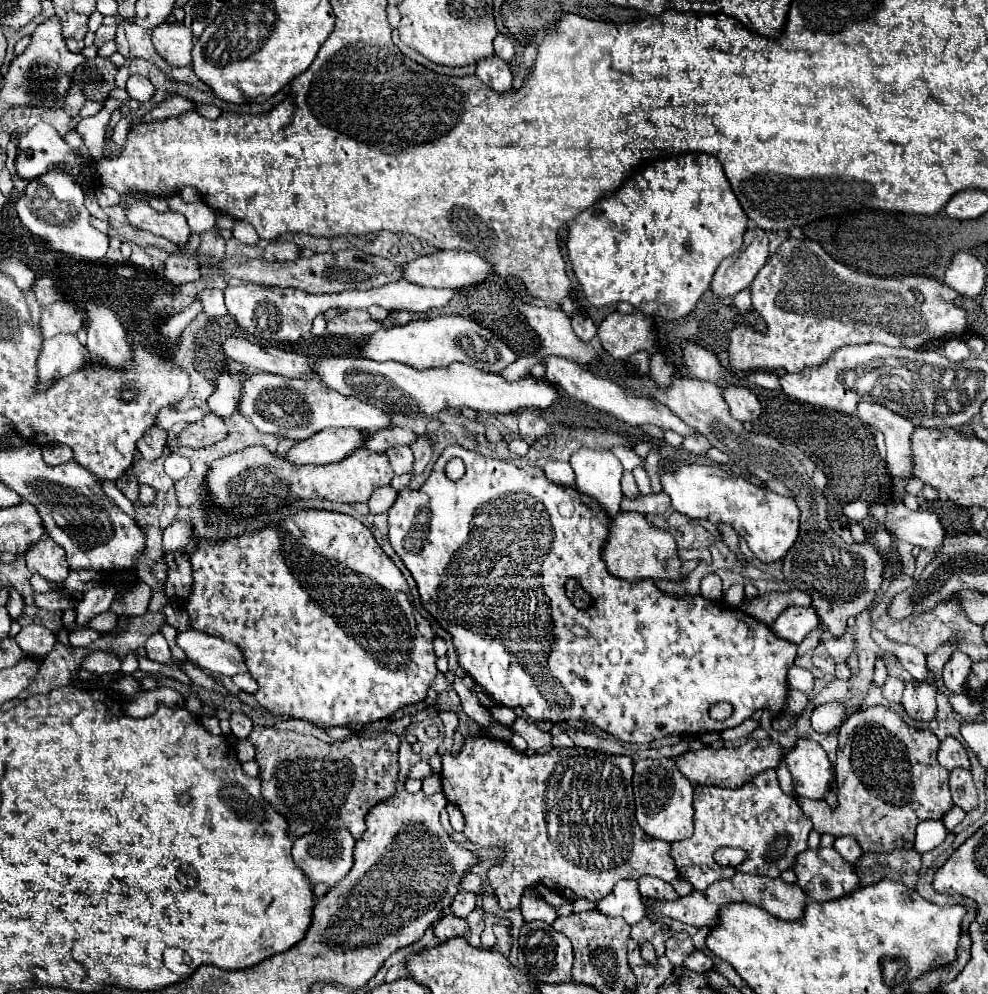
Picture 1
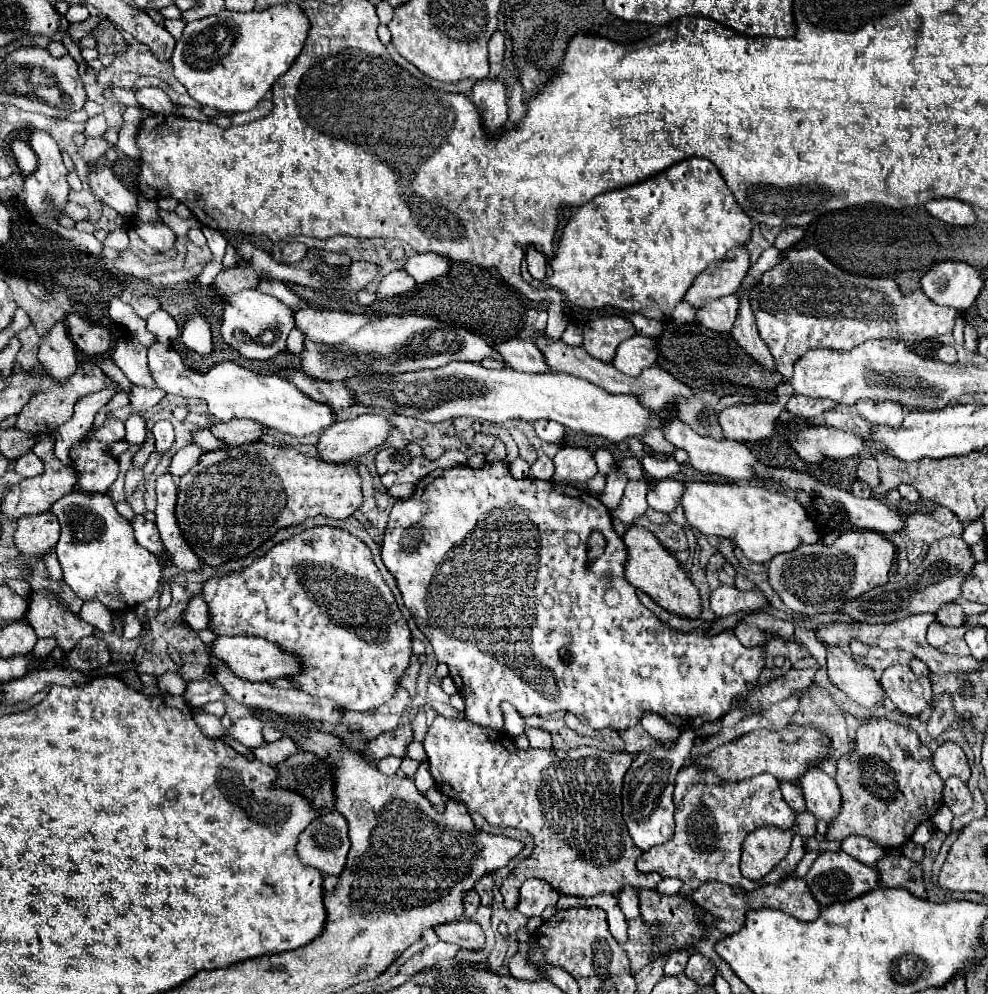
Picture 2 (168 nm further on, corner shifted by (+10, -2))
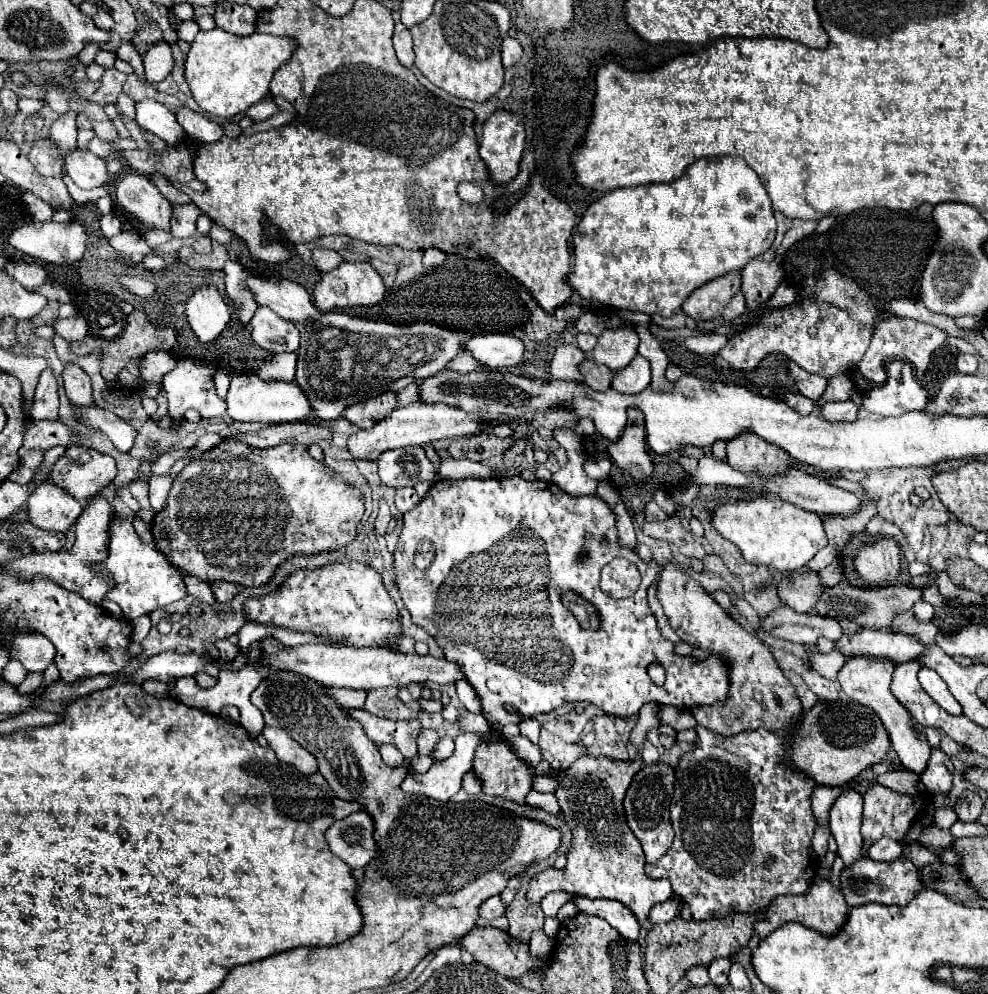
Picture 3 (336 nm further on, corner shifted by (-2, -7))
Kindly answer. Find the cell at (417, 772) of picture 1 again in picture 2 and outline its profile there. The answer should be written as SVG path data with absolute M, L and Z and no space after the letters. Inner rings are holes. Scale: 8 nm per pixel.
M387 757L387 759L383 759L381 763L379 763L379 769L385 773L385 775L397 775L397 771L399 771L399 767L401 767L401 757Z

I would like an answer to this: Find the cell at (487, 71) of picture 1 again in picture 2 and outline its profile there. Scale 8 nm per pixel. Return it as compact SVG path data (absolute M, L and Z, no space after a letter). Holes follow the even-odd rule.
M481 79L473 85L471 101L479 107L483 123L491 133L497 133L507 121L505 85L495 79Z

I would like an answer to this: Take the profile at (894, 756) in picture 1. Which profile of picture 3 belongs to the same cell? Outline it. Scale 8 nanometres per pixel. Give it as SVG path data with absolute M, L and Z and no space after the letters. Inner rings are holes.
M873 784L865 790L863 796L865 804L863 804L863 828L861 834L865 840L879 840L883 836L889 836L897 842L901 842L907 834L907 830L911 828L911 824L919 818L921 810L931 802L931 798L923 798L923 796L903 796L899 792L893 792L881 784Z

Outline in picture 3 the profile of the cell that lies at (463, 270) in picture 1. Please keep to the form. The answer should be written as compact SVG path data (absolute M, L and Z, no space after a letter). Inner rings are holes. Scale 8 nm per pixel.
M343 262L339 268L321 276L315 286L315 306L323 312L333 308L351 308L351 306L373 306L383 300L386 293L379 272L369 262Z

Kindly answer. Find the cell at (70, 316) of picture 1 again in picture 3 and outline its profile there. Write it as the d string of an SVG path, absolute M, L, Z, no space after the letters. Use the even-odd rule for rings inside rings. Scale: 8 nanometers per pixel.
M67 364L63 370L63 384L67 398L75 406L91 406L93 404L93 388L91 378L75 364Z

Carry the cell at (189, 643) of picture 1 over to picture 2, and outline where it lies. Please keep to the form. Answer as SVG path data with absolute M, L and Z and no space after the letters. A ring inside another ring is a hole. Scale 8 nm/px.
M217 637L211 645L207 645L207 655L219 659L237 677L247 679L247 681L277 679L277 677L293 675L301 669L299 661L293 655L287 655L281 647L275 647L273 643L269 643L265 639L255 639L255 637Z

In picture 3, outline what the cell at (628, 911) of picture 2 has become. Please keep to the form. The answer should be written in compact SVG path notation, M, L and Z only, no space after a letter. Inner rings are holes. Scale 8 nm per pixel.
M671 896L669 900L657 904L653 910L651 910L651 916L649 920L651 922L671 922L673 918L677 918L681 912L681 900L677 896Z

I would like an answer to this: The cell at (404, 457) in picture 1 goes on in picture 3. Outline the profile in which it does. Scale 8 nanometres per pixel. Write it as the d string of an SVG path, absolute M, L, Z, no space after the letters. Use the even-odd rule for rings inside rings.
M415 446L383 452L377 460L377 466L383 484L391 488L415 486L421 478L427 478L431 482L435 476L435 468L427 460L425 450Z

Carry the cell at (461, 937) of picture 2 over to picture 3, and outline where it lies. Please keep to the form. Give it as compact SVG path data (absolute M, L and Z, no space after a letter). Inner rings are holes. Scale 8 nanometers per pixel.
M475 926L469 934L463 936L461 940L461 948L465 948L469 954L473 954L473 958L487 966L487 968L493 968L493 972L505 976L505 978L521 978L523 974L527 972L535 972L539 968L543 968L547 964L547 960L543 958L537 958L529 952L529 942L527 940L521 940L521 938L511 938L509 932L505 930L497 930L497 928L491 928L491 926Z

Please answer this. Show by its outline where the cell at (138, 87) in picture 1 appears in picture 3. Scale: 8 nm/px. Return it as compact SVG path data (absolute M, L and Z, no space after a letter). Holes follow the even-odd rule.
M183 106L179 112L177 112L177 122L183 126L183 130L187 132L187 136L193 140L193 142L199 142L199 144L211 144L211 142L217 142L223 138L223 128L217 124L217 122L211 122L207 116L199 114L199 112L193 112L189 110L187 106Z

